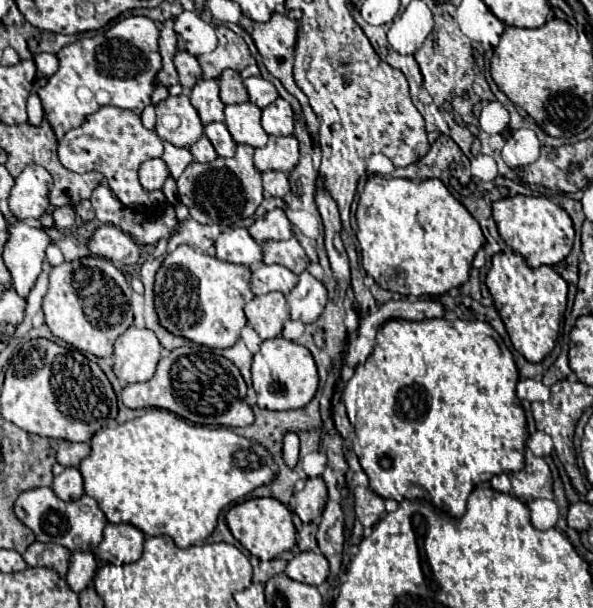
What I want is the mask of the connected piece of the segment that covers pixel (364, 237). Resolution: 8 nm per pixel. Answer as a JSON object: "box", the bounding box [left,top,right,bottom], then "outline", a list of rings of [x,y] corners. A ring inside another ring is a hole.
{"box":[355,176,485,296],"outline":[[[371,176],[365,184],[365,190],[363,194],[359,196],[359,204],[357,204],[357,212],[355,212],[355,220],[357,220],[357,240],[361,244],[361,262],[363,262],[363,268],[369,276],[375,278],[375,282],[385,288],[385,290],[391,290],[391,292],[399,292],[403,296],[441,296],[445,292],[449,292],[451,288],[457,288],[461,286],[463,282],[467,282],[469,278],[469,268],[471,268],[471,262],[475,258],[475,252],[485,244],[485,236],[481,234],[481,228],[479,228],[479,222],[465,210],[465,206],[453,198],[453,194],[447,190],[447,186],[437,180],[437,178],[429,178],[429,180],[421,180],[419,184],[413,182],[413,180],[405,180],[405,178],[393,178],[393,176]]]}

